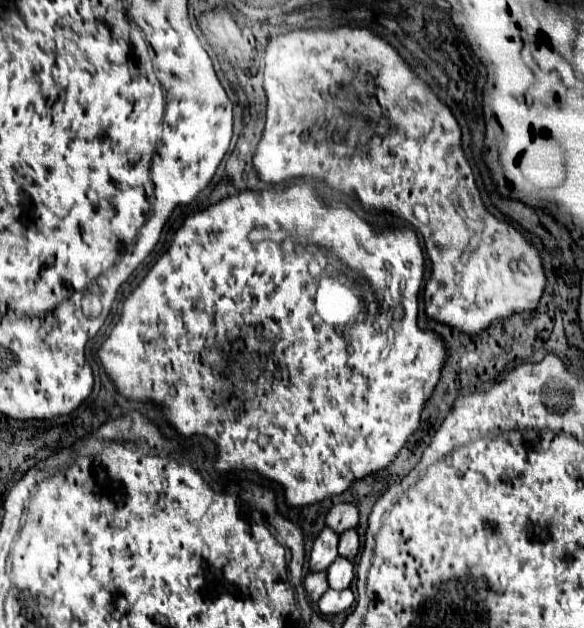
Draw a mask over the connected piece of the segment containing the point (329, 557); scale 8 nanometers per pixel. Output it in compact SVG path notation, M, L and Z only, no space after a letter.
M328 526L318 534L310 552L310 570L314 572L328 570L328 566L338 556L338 540L340 534L336 534L336 530L328 530Z

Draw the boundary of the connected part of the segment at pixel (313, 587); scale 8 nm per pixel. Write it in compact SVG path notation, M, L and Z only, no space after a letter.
M308 572L308 576L304 578L304 586L306 586L308 598L310 598L312 602L318 602L318 598L328 590L326 572L324 572L324 574L312 574L312 572Z

